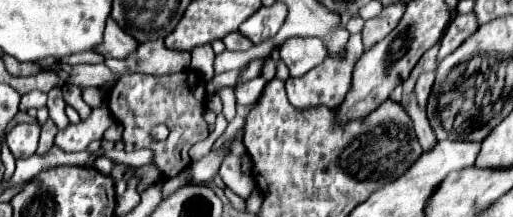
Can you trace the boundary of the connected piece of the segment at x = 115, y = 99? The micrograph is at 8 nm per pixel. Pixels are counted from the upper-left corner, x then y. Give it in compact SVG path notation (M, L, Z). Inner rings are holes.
M183 71L183 73L173 73L173 75L145 75L145 73L127 73L125 77L121 77L109 91L107 91L107 105L109 111L113 113L113 117L123 125L123 143L125 149L139 149L139 147L147 147L155 153L155 163L159 165L163 177L175 177L177 173L181 173L185 167L189 167L191 157L189 157L189 149L197 143L207 139L209 135L209 125L203 119L203 111L205 111L205 101L207 101L207 89L205 83L193 73L193 71ZM155 125L167 125L169 129L169 137L165 141L155 141L151 137L151 129Z

